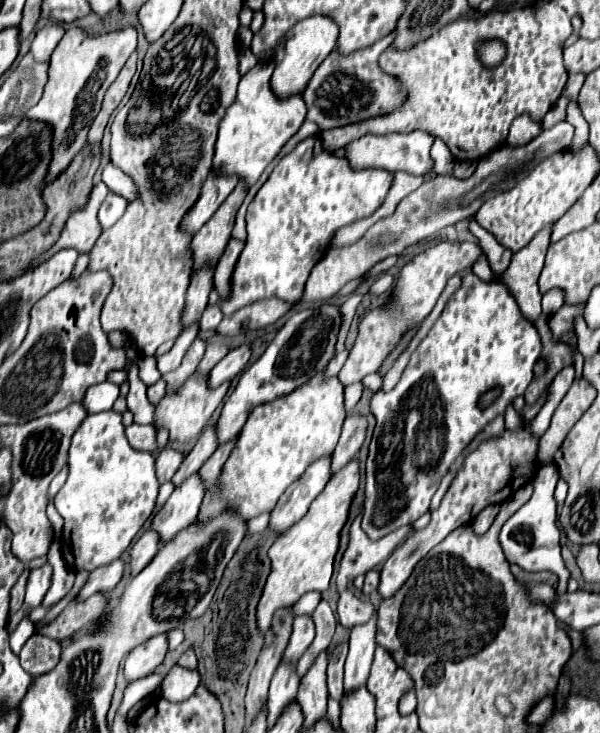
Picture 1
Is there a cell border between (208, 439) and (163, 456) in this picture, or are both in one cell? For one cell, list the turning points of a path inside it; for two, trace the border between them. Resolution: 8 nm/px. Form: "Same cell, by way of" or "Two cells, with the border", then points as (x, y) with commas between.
Two cells, with the border (171, 480), (173, 478), (173, 475), (176, 475), (177, 469), (179, 469), (181, 463), (183, 462), (184, 453)

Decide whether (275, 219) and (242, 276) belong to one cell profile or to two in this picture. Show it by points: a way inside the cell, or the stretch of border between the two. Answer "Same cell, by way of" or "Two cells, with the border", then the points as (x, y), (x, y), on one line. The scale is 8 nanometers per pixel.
Same cell, by way of (264, 238)

